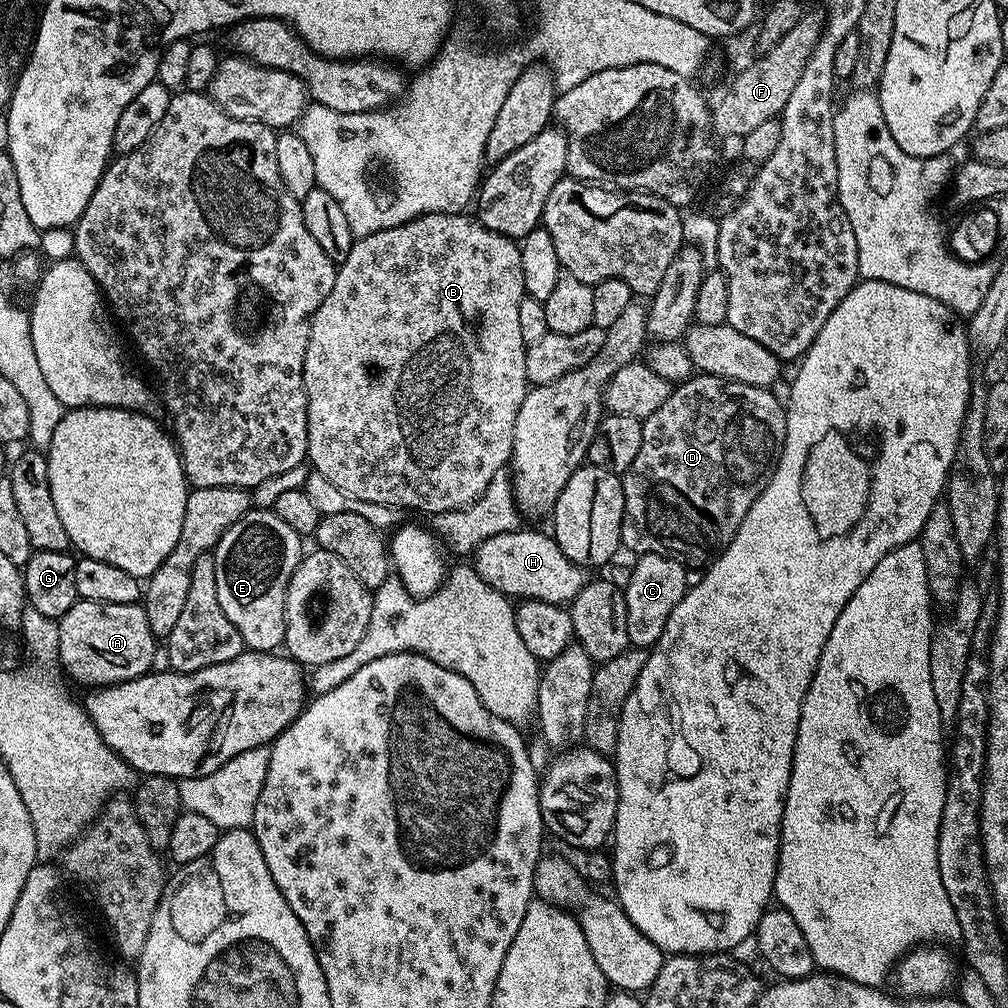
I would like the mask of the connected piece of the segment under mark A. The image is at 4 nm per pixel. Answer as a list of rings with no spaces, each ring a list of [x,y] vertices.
[[[77,599],[70,610],[61,616],[58,630],[58,661],[80,684],[88,686],[111,686],[133,680],[139,676],[146,676],[152,671],[154,650],[158,647],[158,637],[150,630],[150,621],[146,618],[143,603],[123,604],[122,602],[90,602]]]

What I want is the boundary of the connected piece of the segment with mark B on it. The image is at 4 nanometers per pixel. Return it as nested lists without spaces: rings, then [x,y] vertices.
[[[431,212],[425,216],[414,218],[405,224],[399,224],[386,230],[378,230],[369,236],[361,236],[353,243],[350,254],[336,269],[334,286],[330,286],[330,294],[318,306],[318,310],[312,319],[310,326],[310,338],[306,346],[306,362],[304,363],[304,385],[306,386],[306,398],[308,399],[308,455],[307,463],[311,465],[315,472],[330,478],[334,486],[346,490],[346,494],[354,494],[354,498],[362,498],[366,502],[378,502],[386,504],[393,510],[400,508],[413,508],[416,512],[428,512],[435,514],[437,512],[449,512],[455,508],[465,508],[467,504],[474,503],[479,496],[484,493],[486,486],[490,486],[490,478],[494,474],[505,471],[509,467],[512,459],[512,447],[514,446],[514,428],[518,417],[519,407],[522,406],[523,399],[526,398],[530,385],[528,375],[526,374],[526,354],[528,349],[522,338],[522,329],[518,323],[518,308],[522,306],[526,293],[524,291],[524,278],[522,270],[522,254],[517,241],[509,236],[498,234],[490,230],[485,224],[480,223],[479,219],[468,217],[468,214],[457,214],[455,212]]]

